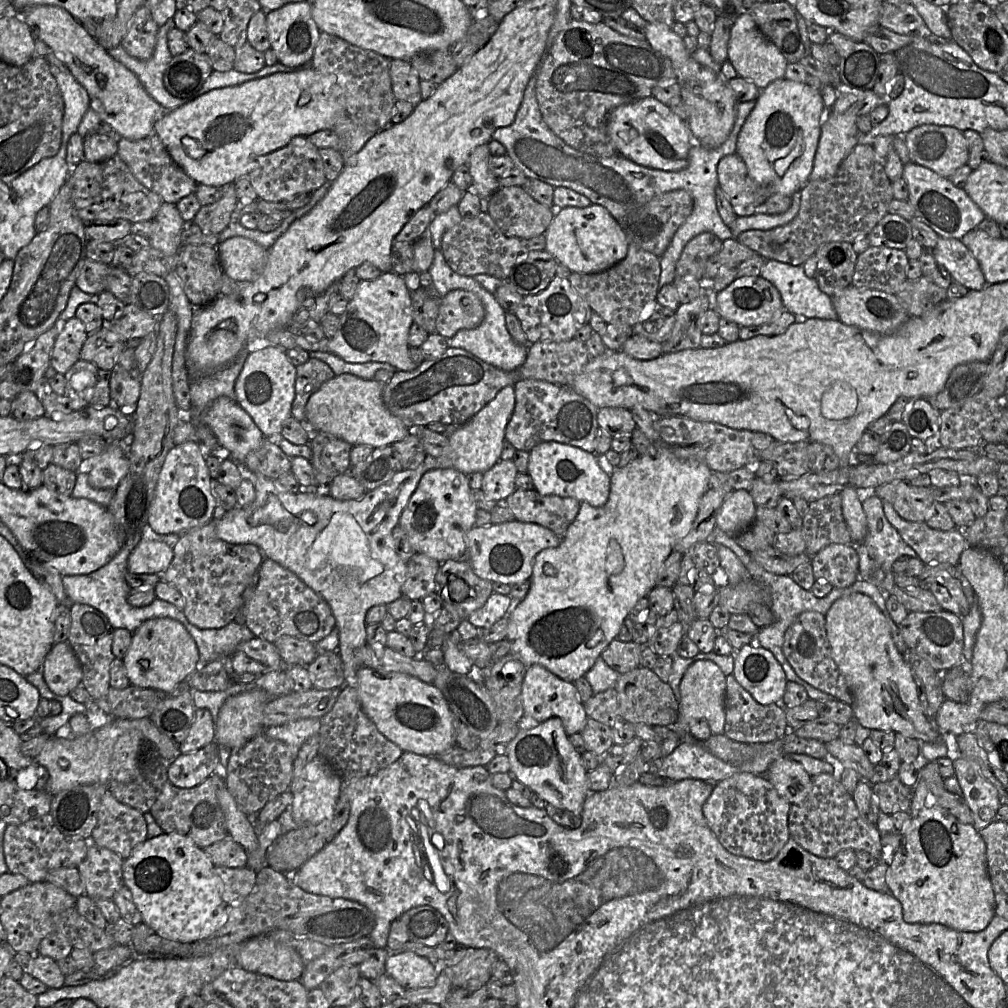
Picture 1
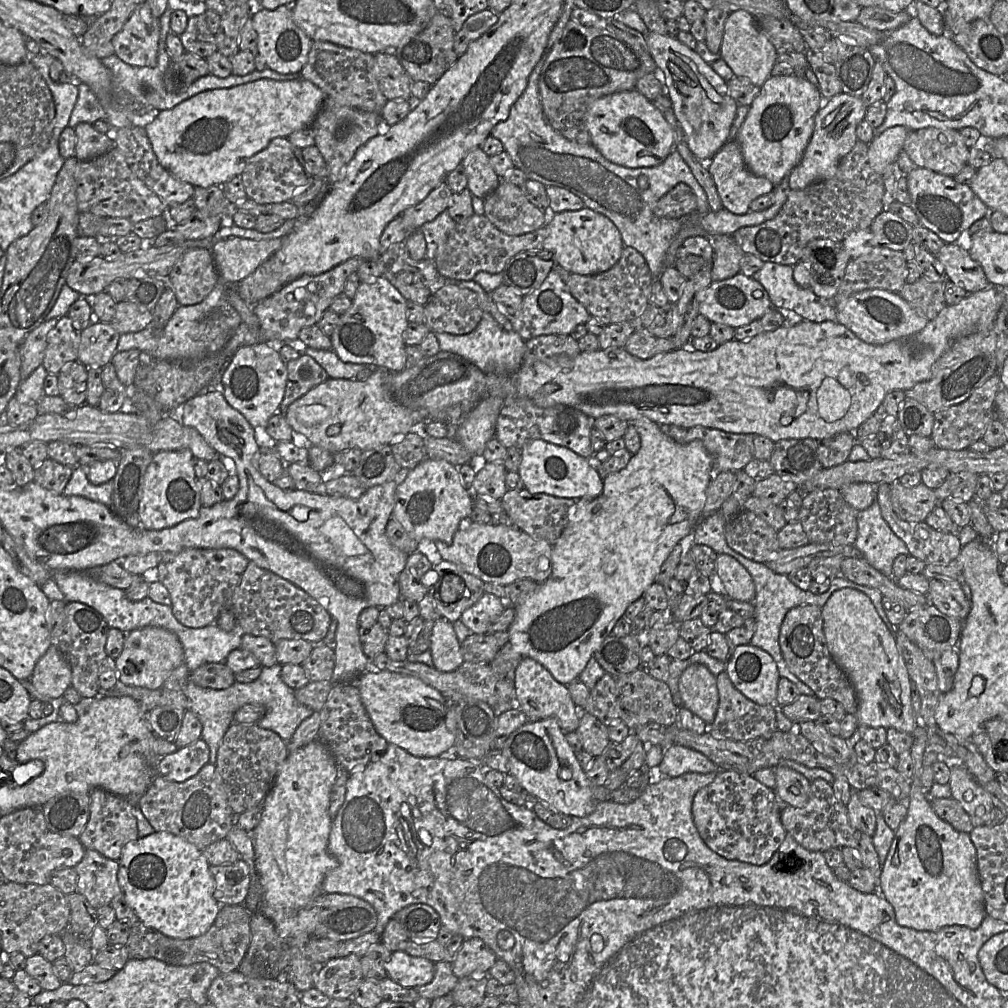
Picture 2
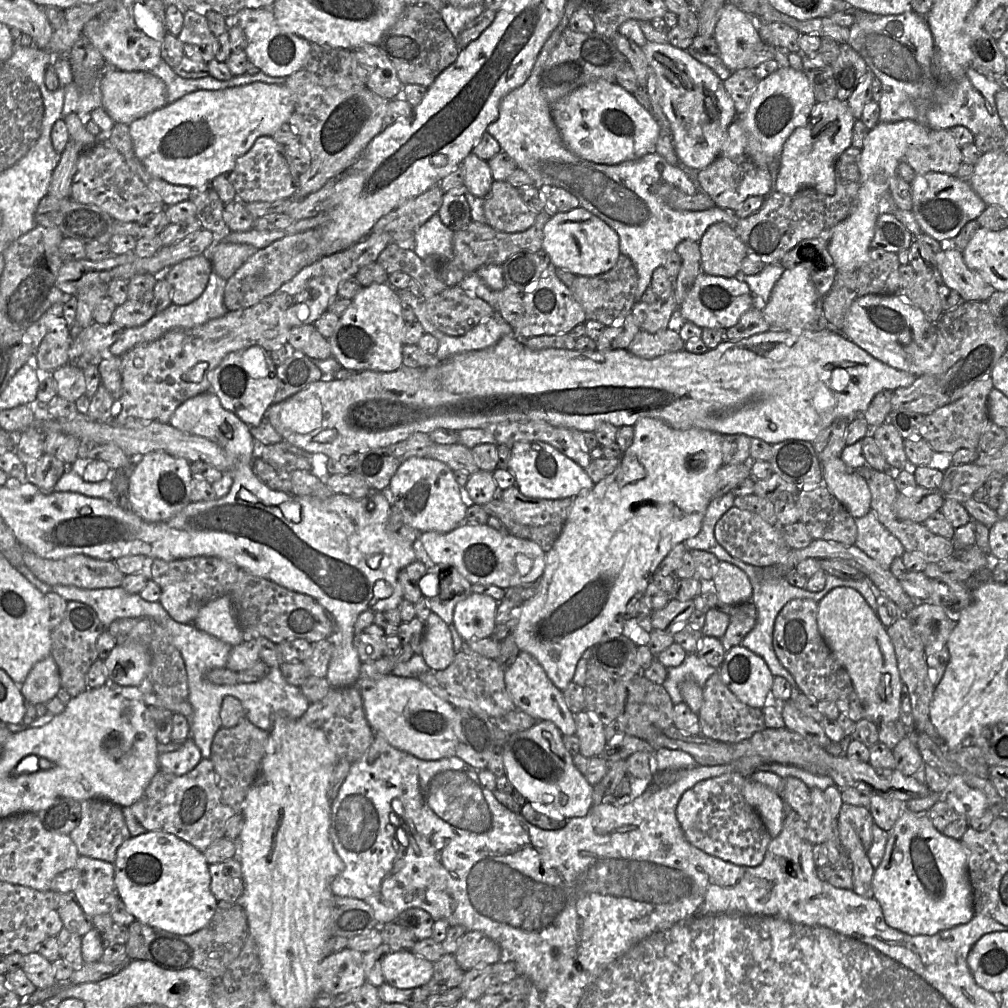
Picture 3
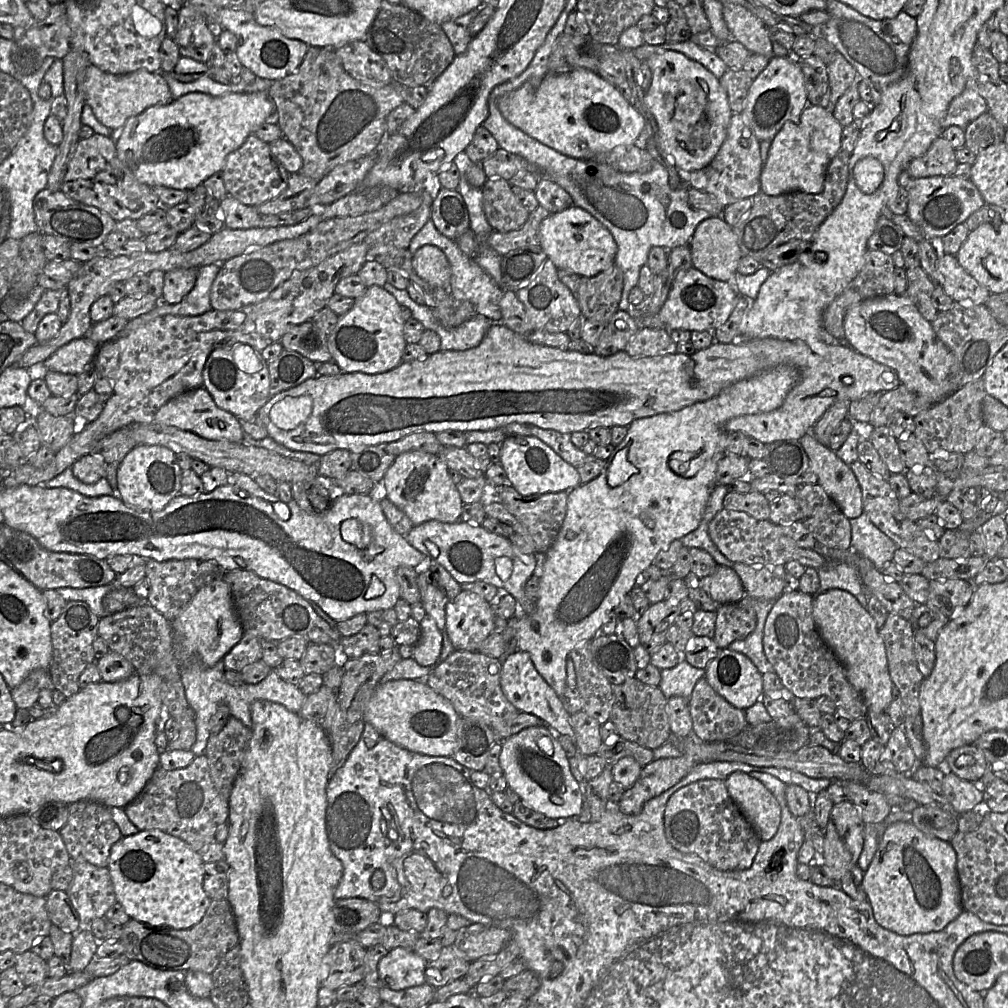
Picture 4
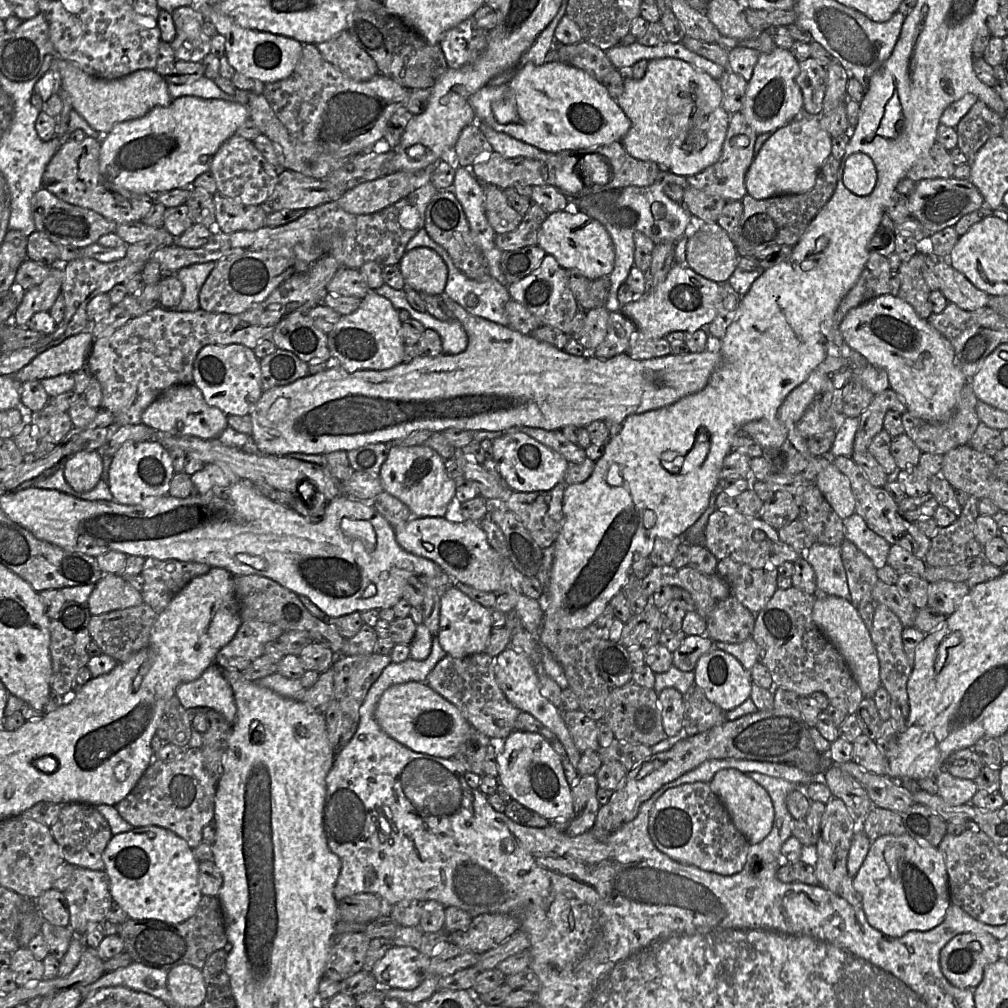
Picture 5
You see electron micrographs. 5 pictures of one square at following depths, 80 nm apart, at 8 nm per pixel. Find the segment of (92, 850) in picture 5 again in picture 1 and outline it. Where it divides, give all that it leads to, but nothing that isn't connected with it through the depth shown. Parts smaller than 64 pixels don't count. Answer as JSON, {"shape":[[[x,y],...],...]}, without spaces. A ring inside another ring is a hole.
{"shape":[[[107,790],[100,799],[97,825],[89,842],[111,850],[125,860],[138,844],[148,838],[143,813],[122,804]]]}

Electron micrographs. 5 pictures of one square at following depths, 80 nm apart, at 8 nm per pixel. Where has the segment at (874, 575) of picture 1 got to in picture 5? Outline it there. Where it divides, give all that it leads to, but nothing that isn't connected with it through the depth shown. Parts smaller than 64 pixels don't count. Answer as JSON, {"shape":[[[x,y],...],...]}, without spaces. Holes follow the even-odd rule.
{"shape":[[[856,513],[843,519],[843,524],[845,539],[862,551],[872,561],[876,569],[884,567],[891,544],[872,531],[864,519]]]}

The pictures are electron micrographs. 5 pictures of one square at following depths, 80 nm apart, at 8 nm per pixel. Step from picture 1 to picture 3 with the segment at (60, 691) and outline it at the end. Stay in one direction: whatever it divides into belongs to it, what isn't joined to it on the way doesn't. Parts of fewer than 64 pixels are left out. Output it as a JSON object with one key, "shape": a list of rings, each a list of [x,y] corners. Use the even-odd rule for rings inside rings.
{"shape":[[[51,655],[37,662],[20,685],[26,703],[46,704],[61,689],[59,670]]]}

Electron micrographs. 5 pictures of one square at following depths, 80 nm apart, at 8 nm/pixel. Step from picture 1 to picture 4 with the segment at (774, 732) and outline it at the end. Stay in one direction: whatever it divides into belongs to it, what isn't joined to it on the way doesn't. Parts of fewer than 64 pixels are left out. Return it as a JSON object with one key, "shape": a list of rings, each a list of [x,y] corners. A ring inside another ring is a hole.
{"shape":[[[704,677],[696,683],[687,702],[693,734],[705,742],[729,741],[749,726],[745,711],[732,706]]]}

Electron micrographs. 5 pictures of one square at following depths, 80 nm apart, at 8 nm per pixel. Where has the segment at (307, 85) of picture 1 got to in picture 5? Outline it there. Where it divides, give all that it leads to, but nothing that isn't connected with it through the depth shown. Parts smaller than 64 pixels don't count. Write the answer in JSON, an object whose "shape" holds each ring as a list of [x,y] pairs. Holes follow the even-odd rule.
{"shape":[[[181,96],[167,107],[156,106],[141,118],[116,124],[101,140],[100,173],[116,187],[153,198],[160,192],[191,188],[199,175],[209,172],[222,144],[248,119],[248,108],[239,102]]]}

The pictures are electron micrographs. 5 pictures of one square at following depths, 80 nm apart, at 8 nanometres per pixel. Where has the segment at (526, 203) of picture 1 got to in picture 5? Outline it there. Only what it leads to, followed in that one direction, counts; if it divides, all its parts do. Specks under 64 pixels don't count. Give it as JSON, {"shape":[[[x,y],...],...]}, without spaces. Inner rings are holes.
{"shape":[[[484,184],[486,218],[496,234],[514,231],[523,216],[513,209],[503,190],[492,184]]]}

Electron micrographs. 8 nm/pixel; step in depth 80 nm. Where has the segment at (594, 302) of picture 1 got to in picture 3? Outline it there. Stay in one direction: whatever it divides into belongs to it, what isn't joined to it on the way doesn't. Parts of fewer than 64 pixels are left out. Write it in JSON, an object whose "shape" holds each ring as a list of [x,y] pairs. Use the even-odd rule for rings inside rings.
{"shape":[[[620,254],[609,271],[596,276],[576,276],[569,289],[585,312],[587,320],[596,320],[605,326],[612,326],[631,313],[636,303],[637,284],[638,274],[633,261]]]}

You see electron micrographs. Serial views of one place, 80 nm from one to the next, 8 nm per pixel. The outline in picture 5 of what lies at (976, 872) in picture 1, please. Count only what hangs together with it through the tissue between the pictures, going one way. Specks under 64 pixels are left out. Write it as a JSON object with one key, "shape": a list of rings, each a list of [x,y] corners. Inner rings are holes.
{"shape":[[[907,834],[884,835],[871,841],[860,869],[853,877],[853,886],[860,893],[861,906],[868,923],[890,937],[901,937],[910,931],[929,931],[942,923],[952,904],[944,856],[938,847],[923,846]]]}

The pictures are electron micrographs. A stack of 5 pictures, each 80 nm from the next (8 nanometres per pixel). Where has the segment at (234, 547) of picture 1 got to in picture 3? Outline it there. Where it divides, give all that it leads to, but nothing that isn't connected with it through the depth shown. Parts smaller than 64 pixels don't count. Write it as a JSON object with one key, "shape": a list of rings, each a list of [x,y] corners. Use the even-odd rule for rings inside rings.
{"shape":[[[195,556],[173,561],[154,558],[151,564],[151,580],[159,585],[159,603],[178,623],[192,624],[199,610],[209,601],[222,595],[230,595],[239,568],[224,559]]]}

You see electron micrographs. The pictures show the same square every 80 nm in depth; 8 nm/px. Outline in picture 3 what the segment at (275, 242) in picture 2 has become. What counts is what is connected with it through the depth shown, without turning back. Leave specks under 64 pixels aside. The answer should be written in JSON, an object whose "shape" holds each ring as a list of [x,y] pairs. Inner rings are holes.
{"shape":[[[220,241],[210,248],[207,255],[212,263],[213,271],[227,280],[256,251],[257,249],[251,245]]]}

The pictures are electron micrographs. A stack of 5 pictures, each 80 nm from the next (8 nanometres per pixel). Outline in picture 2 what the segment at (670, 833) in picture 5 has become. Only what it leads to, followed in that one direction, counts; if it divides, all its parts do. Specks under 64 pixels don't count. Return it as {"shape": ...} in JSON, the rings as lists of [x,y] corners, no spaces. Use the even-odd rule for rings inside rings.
{"shape":[[[720,771],[709,785],[696,793],[692,815],[701,838],[712,851],[728,860],[764,865],[787,835],[781,822],[782,806],[775,789],[766,787],[753,775]]]}

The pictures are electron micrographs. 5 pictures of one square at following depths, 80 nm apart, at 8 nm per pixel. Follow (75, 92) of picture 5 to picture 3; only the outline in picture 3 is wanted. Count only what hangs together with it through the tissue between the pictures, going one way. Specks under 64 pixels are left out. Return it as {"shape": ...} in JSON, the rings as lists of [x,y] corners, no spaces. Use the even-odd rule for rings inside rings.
{"shape":[[[107,65],[103,68],[100,80],[101,107],[115,123],[131,124],[134,120],[167,105],[167,89],[165,83],[150,72],[122,72]]]}

